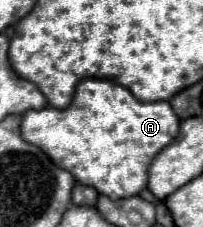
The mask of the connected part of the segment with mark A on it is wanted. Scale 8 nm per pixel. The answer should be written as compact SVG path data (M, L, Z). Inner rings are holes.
M83 79L67 109L43 107L23 113L21 137L47 153L57 167L71 171L77 183L95 187L109 199L125 199L147 185L149 163L175 139L179 123L167 101L143 103L109 79Z

